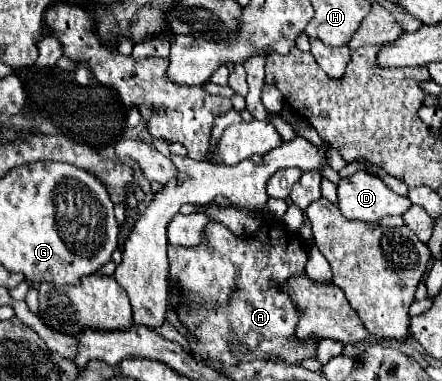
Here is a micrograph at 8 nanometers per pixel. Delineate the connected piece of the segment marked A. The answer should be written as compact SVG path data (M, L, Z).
M265 219L261 223L261 229L255 237L239 237L239 235L233 235L223 223L211 223L211 227L207 229L207 239L205 243L197 245L197 247L175 247L175 245L169 245L169 277L171 279L177 279L179 285L181 285L181 293L183 293L183 305L179 307L179 321L189 329L189 333L193 333L197 337L197 341L189 341L191 345L191 351L193 355L197 355L199 359L217 359L221 363L227 363L227 365L233 365L233 363L241 363L241 361L251 361L251 359L271 359L271 361L283 361L283 363L289 363L289 365L301 365L303 359L307 357L313 357L313 347L317 347L317 339L313 341L299 341L295 337L295 327L297 327L297 319L299 319L299 309L293 307L291 299L277 289L279 283L283 283L287 277L293 277L293 275L303 275L305 273L305 263L307 263L307 249L303 245L303 239L297 235L297 233L291 233L289 229L285 229L277 219Z

